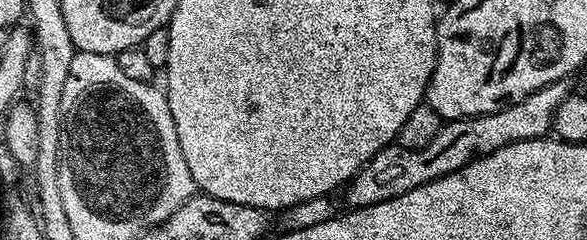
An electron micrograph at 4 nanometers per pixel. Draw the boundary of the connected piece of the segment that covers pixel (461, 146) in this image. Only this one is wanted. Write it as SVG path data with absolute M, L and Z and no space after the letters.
M563 78L554 84L546 84L546 88L538 88L538 92L526 96L526 100L518 100L518 104L510 104L498 112L449 121L441 125L438 136L434 136L434 140L430 140L426 148L411 150L393 144L380 150L347 183L347 205L352 208L369 206L382 200L390 200L394 196L402 196L402 192L410 192L410 188L418 188L422 184L430 184L430 180L438 180L450 172L458 172L458 168L490 152L498 152L498 148L506 148L506 144L545 137L551 131L558 104L562 104L562 100L566 100L570 92L568 85L569 79Z

